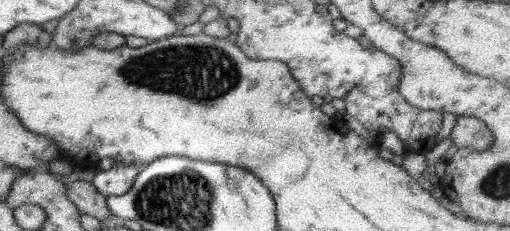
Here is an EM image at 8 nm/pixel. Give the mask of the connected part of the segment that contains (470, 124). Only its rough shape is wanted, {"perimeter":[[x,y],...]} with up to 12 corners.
{"perimeter":[[460,116],[448,136],[458,148],[487,150],[493,132],[473,116]]}

